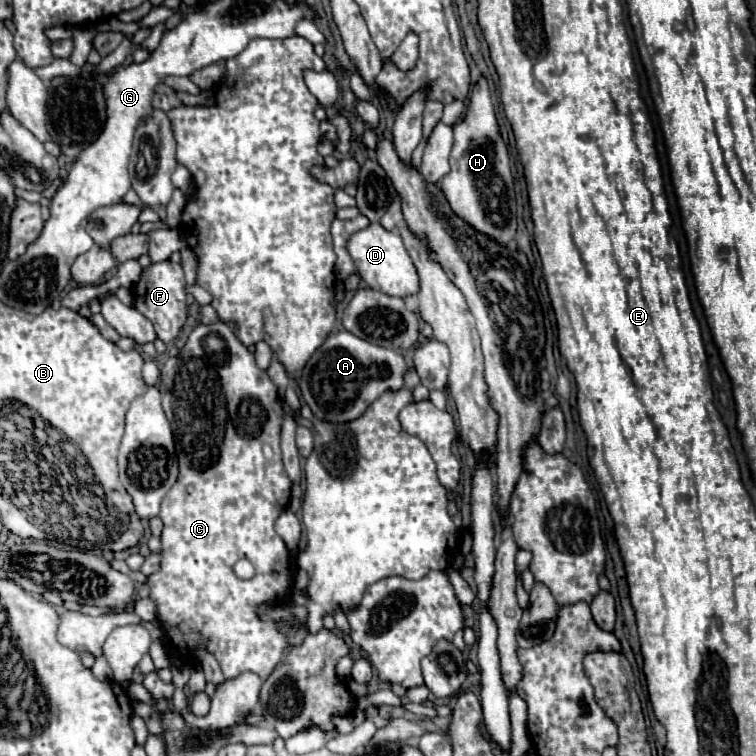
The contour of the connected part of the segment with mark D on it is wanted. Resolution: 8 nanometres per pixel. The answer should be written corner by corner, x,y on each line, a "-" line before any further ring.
369,223
369,227
353,233
347,241
347,251
361,275
361,279
375,291
393,295
393,297
405,297
413,295
419,289
419,277
415,271
415,265
401,241
401,237
395,231
387,231
379,223

